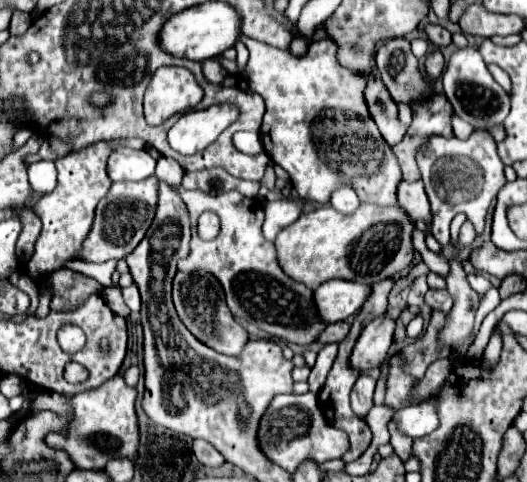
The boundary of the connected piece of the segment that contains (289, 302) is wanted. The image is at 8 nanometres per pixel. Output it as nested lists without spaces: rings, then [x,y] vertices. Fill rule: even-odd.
[[[174,186],[182,202],[186,204],[190,212],[192,222],[192,242],[190,242],[190,254],[188,258],[178,262],[178,270],[182,272],[194,272],[194,270],[206,270],[218,278],[218,282],[224,288],[228,308],[236,318],[242,318],[260,330],[268,332],[274,338],[280,338],[284,342],[294,344],[312,344],[316,342],[318,334],[326,328],[322,320],[316,314],[312,290],[306,288],[300,282],[294,282],[290,276],[282,272],[282,268],[276,262],[274,244],[268,242],[262,234],[262,222],[264,222],[264,206],[260,198],[246,198],[240,192],[224,192],[224,194],[206,194],[202,190],[186,190],[182,186]],[[202,212],[214,212],[218,214],[222,228],[220,234],[204,242],[200,240],[196,232],[196,218]]]

